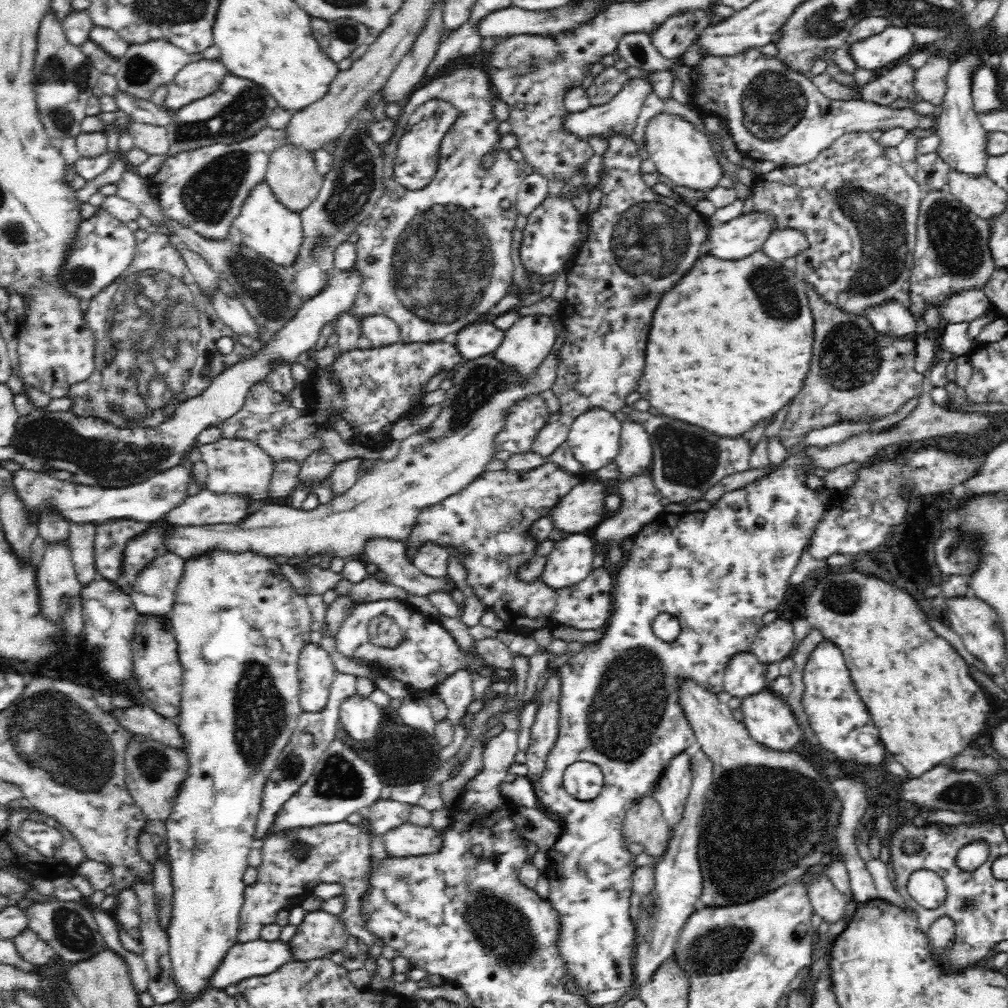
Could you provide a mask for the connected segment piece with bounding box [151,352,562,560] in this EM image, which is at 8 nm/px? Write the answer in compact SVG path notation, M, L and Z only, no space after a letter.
M560 352L556 354L548 354L546 358L542 360L532 371L528 371L527 374L519 374L517 370L508 366L505 362L502 362L500 359L495 358L492 355L484 356L474 360L465 359L458 366L456 366L451 372L450 377L452 378L452 387L449 390L445 391L444 399L442 400L442 408L440 408L440 414L438 418L432 422L430 429L419 434L412 434L408 436L405 440L402 440L398 443L398 454L394 458L378 458L375 460L368 460L368 470L360 475L357 478L356 483L342 495L337 496L329 503L320 503L316 508L305 511L304 509L296 509L292 507L289 503L287 504L264 504L256 513L248 517L246 520L242 521L238 525L204 525L204 526L173 526L172 522L169 522L168 519L159 519L151 523L151 528L158 529L158 532L161 532L160 537L162 537L163 545L166 550L172 554L180 556L182 559L190 559L194 556L202 555L204 552L214 551L215 548L221 547L222 550L228 550L232 552L258 552L262 555L270 556L282 556L286 558L290 557L303 557L309 558L309 560L314 559L317 555L322 556L323 554L331 554L333 558L342 558L344 560L352 559L355 555L360 555L364 551L365 543L368 541L368 538L390 538L394 541L402 541L403 545L406 548L406 542L410 542L409 538L412 533L412 527L415 524L415 518L418 516L418 512L426 507L432 506L434 503L442 502L445 498L452 496L453 494L458 494L465 486L468 486L479 474L482 474L486 470L486 465L492 460L492 456L498 452L497 450L497 434L501 433L505 428L505 422L509 420L509 414L513 412L514 408L524 400L529 400L530 397L537 397L540 392L544 390L550 390L553 388L554 383L557 380L557 374L561 366L561 356Z

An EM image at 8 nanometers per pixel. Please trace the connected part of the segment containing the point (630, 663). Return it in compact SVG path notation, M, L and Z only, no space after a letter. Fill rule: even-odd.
M808 446L800 450L798 454L788 455L784 461L775 467L770 467L766 474L756 478L754 482L746 483L746 486L726 492L724 496L713 502L709 510L692 511L680 514L667 513L663 511L653 521L643 526L634 535L632 549L628 552L626 564L619 566L615 572L616 582L613 590L614 612L605 628L603 637L597 642L586 643L582 651L572 656L566 663L557 670L560 680L561 695L559 698L559 735L554 748L548 755L546 766L541 777L535 785L532 784L535 796L542 808L552 814L555 813L562 818L561 834L557 841L552 845L547 853L546 875L549 878L549 895L547 901L550 902L554 912L558 914L558 934L555 935L554 950L558 953L559 960L562 960L563 972L570 977L572 982L588 992L600 992L608 989L626 989L634 987L634 977L632 976L632 952L634 952L634 922L630 921L628 910L630 908L630 896L632 896L632 872L637 867L635 855L630 854L624 847L626 839L622 837L622 820L626 816L628 809L635 801L649 794L655 786L662 770L667 763L674 758L674 754L686 750L695 742L694 733L691 732L690 725L686 717L682 714L682 709L678 706L678 694L676 694L675 678L679 675L689 675L689 678L698 680L702 687L709 688L710 691L723 696L723 681L725 677L726 665L730 659L738 653L751 652L754 639L758 631L764 626L763 616L770 611L776 611L779 607L786 590L788 589L789 579L796 568L800 556L804 550L810 548L810 542L816 528L820 525L824 514L833 506L834 495L830 489L823 486L816 490L806 486L806 476L810 473L813 464L813 457L809 453ZM663 613L672 614L680 624L680 632L672 642L664 642L658 638L652 630L652 622ZM574 762L591 762L600 767L603 774L604 786L600 794L592 800L578 800L572 795L568 795L563 785L563 774L566 768Z

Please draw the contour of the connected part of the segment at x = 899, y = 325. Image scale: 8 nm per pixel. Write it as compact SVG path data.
M899 298L865 310L865 317L876 332L890 337L915 336L916 321Z

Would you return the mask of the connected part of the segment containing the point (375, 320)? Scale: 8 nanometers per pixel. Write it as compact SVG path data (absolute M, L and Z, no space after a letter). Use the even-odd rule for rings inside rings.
M366 314L359 318L362 335L370 340L373 348L400 343L398 325L386 315Z

